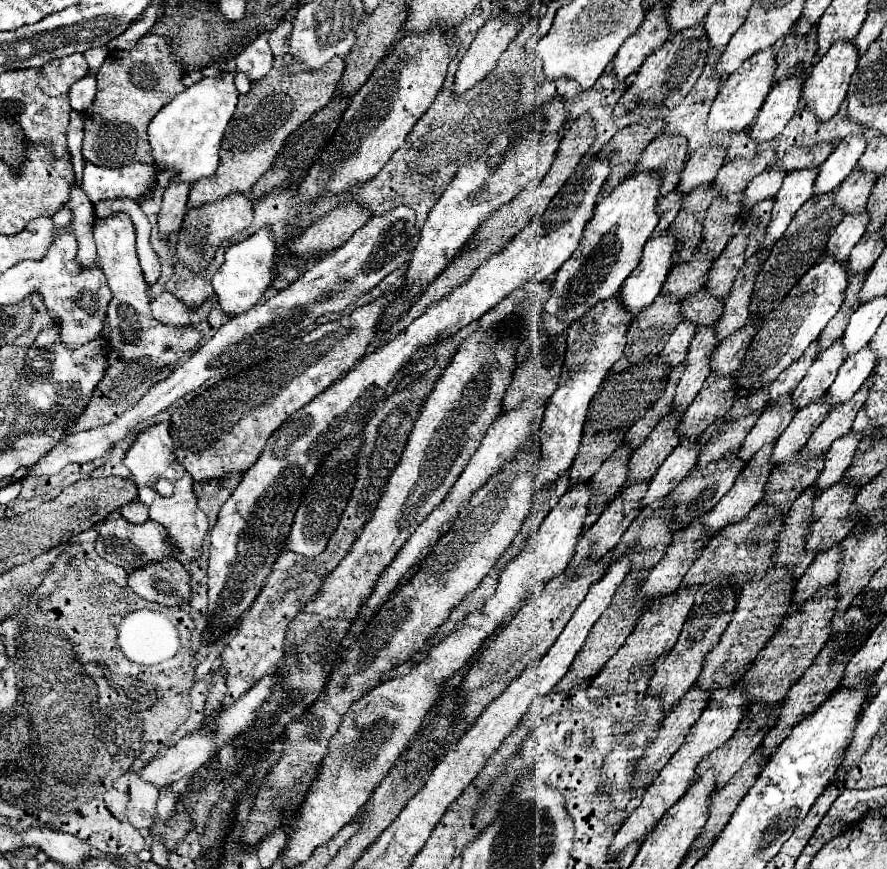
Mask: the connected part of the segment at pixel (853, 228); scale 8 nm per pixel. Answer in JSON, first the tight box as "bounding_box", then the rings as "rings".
{"bounding_box":[827,211,869,261],"rings":[[[861,211],[855,215],[845,215],[845,219],[835,227],[827,251],[829,255],[835,255],[839,261],[847,259],[849,251],[855,247],[855,243],[865,235],[865,227],[869,223],[869,213]]]}

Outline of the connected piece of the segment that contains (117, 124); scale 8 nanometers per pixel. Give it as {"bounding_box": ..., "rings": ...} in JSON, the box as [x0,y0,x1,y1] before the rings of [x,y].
{"bounding_box":[83,33,185,167],"rings":[[[147,33],[129,51],[109,51],[105,63],[99,69],[101,71],[97,73],[95,101],[87,111],[83,111],[83,123],[85,123],[83,157],[89,163],[95,163],[99,167],[125,167],[127,163],[153,163],[151,145],[147,139],[147,127],[163,105],[167,105],[177,93],[185,91],[185,85],[181,83],[185,69],[179,61],[175,61],[171,43],[165,37]]]}

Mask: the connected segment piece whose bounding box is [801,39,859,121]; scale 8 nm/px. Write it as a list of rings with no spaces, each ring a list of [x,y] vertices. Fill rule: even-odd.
[[[841,39],[839,43],[835,43],[835,47],[831,47],[827,51],[825,57],[821,57],[821,61],[817,65],[813,65],[813,69],[811,69],[809,77],[807,77],[807,83],[803,87],[801,103],[805,107],[809,107],[817,115],[817,119],[827,121],[827,119],[831,119],[839,111],[841,103],[845,101],[851,75],[853,75],[853,71],[857,67],[857,59],[859,59],[859,53],[855,51],[853,41]]]

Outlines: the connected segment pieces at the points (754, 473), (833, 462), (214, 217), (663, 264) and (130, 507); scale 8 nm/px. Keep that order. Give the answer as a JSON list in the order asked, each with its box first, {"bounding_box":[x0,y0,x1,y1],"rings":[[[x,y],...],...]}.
[{"bounding_box":[703,443,775,533],"rings":[[[775,443],[771,447],[763,447],[763,451],[757,451],[733,483],[731,491],[727,491],[727,495],[713,507],[713,511],[705,515],[703,521],[711,533],[721,531],[727,523],[741,521],[743,515],[747,515],[755,503],[761,501],[769,475],[773,471],[773,447]]]},{"bounding_box":[817,433,861,495],"rings":[[[847,433],[843,437],[839,437],[827,451],[827,459],[825,459],[825,469],[819,475],[817,481],[817,495],[821,491],[825,491],[827,487],[831,487],[841,475],[843,471],[851,465],[857,449],[861,443],[861,435],[859,433]]]},{"bounding_box":[177,193,253,271],"rings":[[[243,193],[227,195],[227,199],[219,199],[219,203],[209,203],[203,207],[191,207],[185,213],[179,241],[177,241],[177,255],[179,259],[193,271],[201,271],[213,261],[217,247],[225,241],[225,237],[239,235],[253,219],[253,203]]]},{"bounding_box":[619,231,677,315],"rings":[[[663,231],[661,235],[647,241],[639,267],[627,277],[627,283],[623,283],[619,291],[627,311],[637,315],[661,293],[661,287],[671,269],[675,249],[677,237],[669,231]]]},{"bounding_box":[119,501,149,523],"rings":[[[129,501],[127,505],[123,505],[123,507],[119,509],[119,513],[121,513],[127,521],[131,521],[131,523],[145,523],[145,521],[149,519],[147,507],[145,507],[141,501]]]}]

